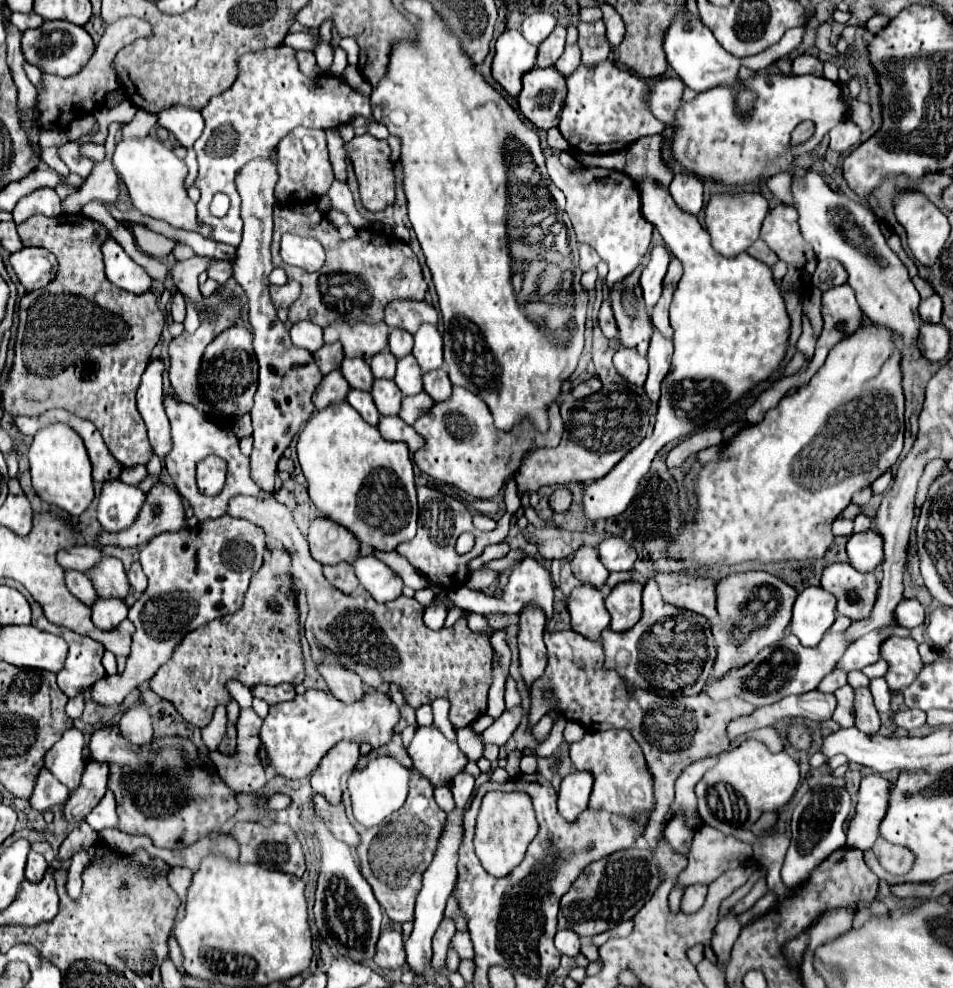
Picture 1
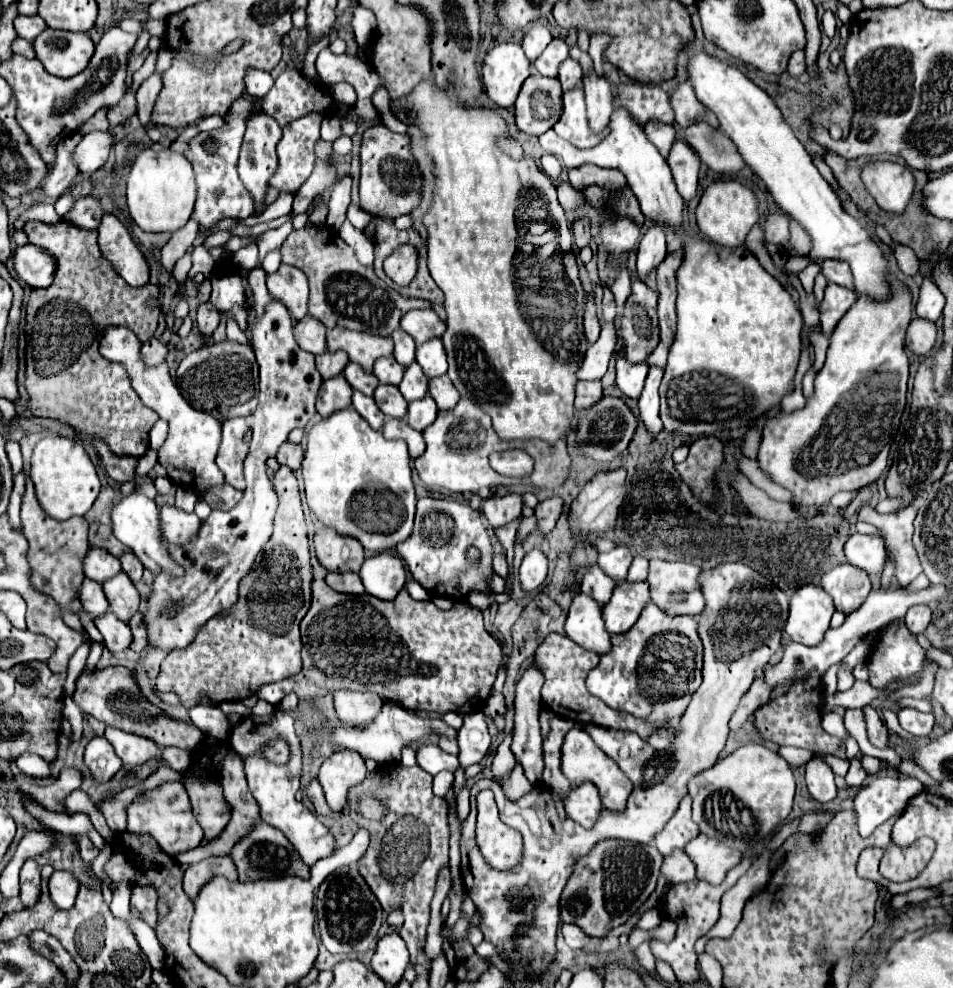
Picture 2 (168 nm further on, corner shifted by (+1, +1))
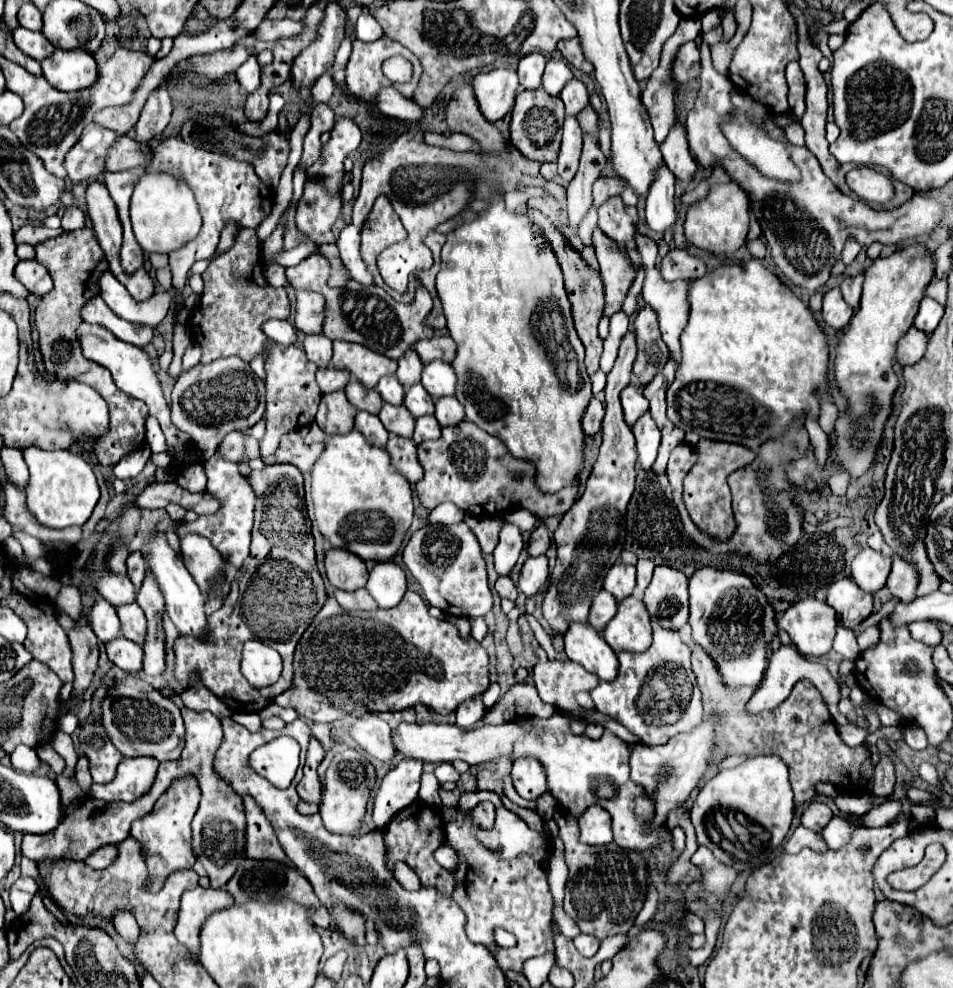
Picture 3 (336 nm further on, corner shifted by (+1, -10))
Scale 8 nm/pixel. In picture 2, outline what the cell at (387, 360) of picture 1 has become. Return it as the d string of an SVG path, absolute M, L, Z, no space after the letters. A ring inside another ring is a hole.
M392 356L380 358L374 364L374 376L380 380L380 384L398 386L402 376L404 376L404 366L400 366Z

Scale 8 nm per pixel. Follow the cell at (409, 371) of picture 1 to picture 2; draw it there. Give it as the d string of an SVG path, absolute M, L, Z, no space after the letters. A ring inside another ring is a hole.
M414 362L406 368L404 372L404 378L400 382L400 392L402 396L410 402L410 400L418 400L418 398L424 398L428 394L428 378L424 376L422 368Z

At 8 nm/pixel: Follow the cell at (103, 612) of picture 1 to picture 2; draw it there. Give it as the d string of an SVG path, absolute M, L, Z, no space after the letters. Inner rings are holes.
M106 612L104 616L96 618L94 624L98 626L102 638L104 638L104 644L110 652L124 652L130 648L132 644L132 632L130 628L120 622L112 612Z

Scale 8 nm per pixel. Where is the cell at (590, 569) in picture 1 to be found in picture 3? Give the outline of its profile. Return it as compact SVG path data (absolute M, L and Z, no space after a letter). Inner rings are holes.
M602 589L594 599L592 599L592 607L590 607L590 617L588 621L602 631L606 627L606 623L616 615L616 599L614 595L610 595L606 589Z

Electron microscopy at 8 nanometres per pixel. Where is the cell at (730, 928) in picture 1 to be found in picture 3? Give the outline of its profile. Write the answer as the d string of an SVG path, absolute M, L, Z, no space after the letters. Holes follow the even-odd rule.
M798 827L792 837L786 841L784 845L784 853L798 853L802 847L810 847L814 851L826 851L826 843L822 841L822 837L818 837L816 831L810 831L810 829L804 829L804 827Z

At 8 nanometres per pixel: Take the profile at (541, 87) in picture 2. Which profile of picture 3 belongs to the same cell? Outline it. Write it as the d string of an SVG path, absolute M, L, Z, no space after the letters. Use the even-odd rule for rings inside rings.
M526 89L518 93L512 121L510 121L510 141L522 151L524 157L534 161L552 161L558 155L560 139L562 139L562 121L564 121L564 103L560 97L546 95L546 91L540 89Z

